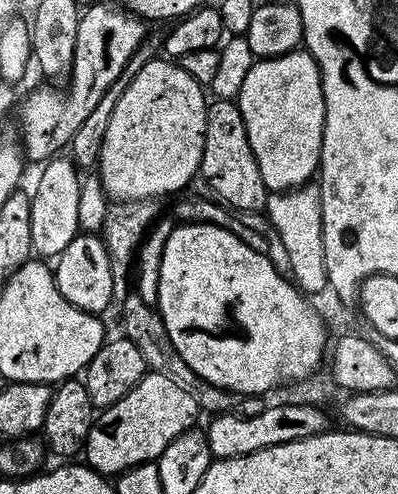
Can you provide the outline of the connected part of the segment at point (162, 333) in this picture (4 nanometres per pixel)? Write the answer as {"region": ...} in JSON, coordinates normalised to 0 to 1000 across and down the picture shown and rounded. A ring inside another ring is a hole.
{"region":[[[392,399],[354,405],[281,407],[271,411],[266,435],[254,464],[254,484],[274,514],[276,547],[284,561],[284,609],[309,607],[309,672],[307,678],[354,709],[372,747],[402,753],[425,765],[435,765],[500,816],[513,836],[570,838],[585,826],[585,802],[578,794],[540,787],[533,777],[508,769],[475,741],[465,741],[465,725],[445,717],[425,676],[415,668],[415,652],[399,642],[397,630],[372,609],[357,607],[344,595],[329,595],[329,583],[319,579],[324,538],[334,534],[342,510],[369,478],[377,462],[402,443],[402,417],[407,407]],[[327,587],[329,599],[322,599]]]}

